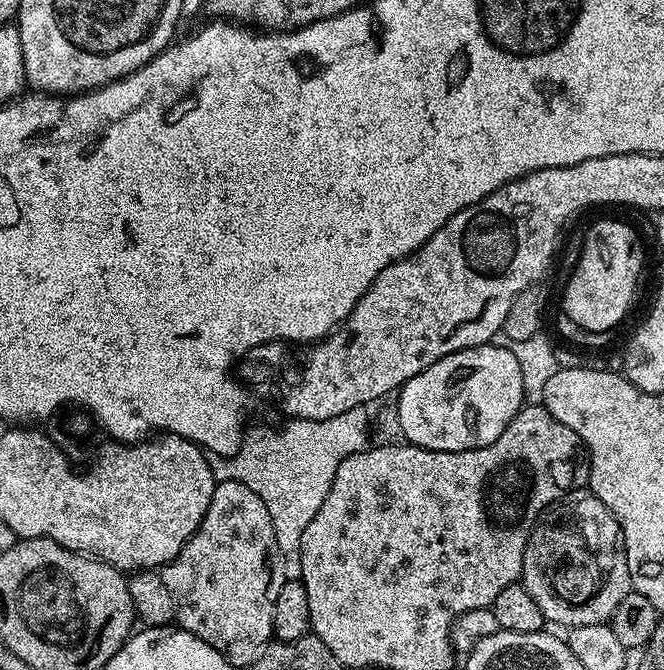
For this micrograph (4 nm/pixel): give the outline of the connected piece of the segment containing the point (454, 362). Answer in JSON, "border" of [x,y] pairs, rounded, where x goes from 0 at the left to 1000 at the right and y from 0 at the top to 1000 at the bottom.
{"border":[[[752,512],[727,513],[718,519],[697,519],[694,525],[672,528],[654,546],[636,552],[636,558],[623,558],[599,582],[596,597],[596,627],[602,631],[602,645],[610,658],[631,663],[642,672],[655,675],[694,675],[714,672],[726,666],[738,666],[768,636],[773,622],[791,607],[792,593],[786,576],[786,546],[780,546],[780,534],[768,528],[762,516],[752,519]]]}

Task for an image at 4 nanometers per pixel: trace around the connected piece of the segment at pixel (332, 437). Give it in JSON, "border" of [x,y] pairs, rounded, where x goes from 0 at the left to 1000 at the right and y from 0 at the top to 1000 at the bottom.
{"border":[[[553,607],[535,609],[533,612],[521,612],[521,618],[509,618],[505,624],[491,624],[489,627],[441,627],[435,625],[434,633],[428,633],[423,639],[380,639],[375,637],[367,646],[367,657],[361,661],[361,670],[354,678],[342,684],[325,684],[318,688],[319,704],[325,709],[327,718],[333,716],[357,716],[370,725],[377,725],[377,731],[383,731],[383,737],[389,737],[389,743],[395,743],[395,749],[401,749],[401,761],[407,761],[407,779],[413,785],[413,797],[416,807],[422,816],[422,827],[428,839],[428,858],[435,866],[450,866],[455,857],[455,833],[452,831],[452,810],[455,809],[455,791],[461,791],[461,785],[467,785],[467,773],[473,773],[473,767],[479,767],[479,755],[485,755],[485,749],[491,743],[491,737],[497,731],[497,725],[503,719],[503,707],[509,707],[509,696],[515,696],[515,690],[521,690],[521,684],[527,684],[527,678],[545,675],[556,667],[554,657],[554,615]]]}

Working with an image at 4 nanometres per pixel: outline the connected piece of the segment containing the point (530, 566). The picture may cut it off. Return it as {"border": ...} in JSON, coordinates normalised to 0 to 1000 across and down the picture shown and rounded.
{"border":[[[863,731],[819,760],[819,769],[809,776],[792,809],[792,827],[782,863],[792,887],[810,899],[810,910],[816,910],[821,927],[827,933],[849,931],[851,939],[916,931],[925,910],[931,910],[931,899],[937,899],[937,893],[953,882],[949,845],[943,839],[938,787],[892,733],[873,733]]]}

